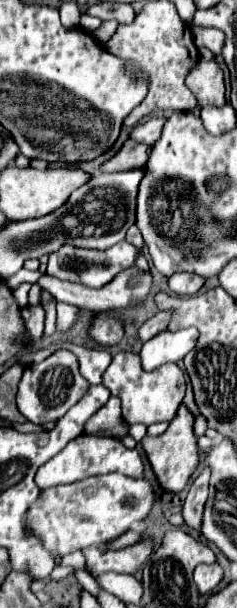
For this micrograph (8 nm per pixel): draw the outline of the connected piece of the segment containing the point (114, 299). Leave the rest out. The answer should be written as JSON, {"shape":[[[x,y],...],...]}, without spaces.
{"shape":[[[129,266],[123,272],[115,274],[115,278],[111,282],[107,282],[103,288],[87,288],[83,284],[65,282],[65,280],[59,280],[59,278],[47,276],[47,274],[37,284],[43,290],[51,292],[57,298],[57,302],[73,304],[73,306],[79,306],[79,308],[91,310],[91,312],[101,312],[101,310],[119,310],[119,308],[131,308],[131,306],[143,304],[151,292],[151,288],[153,288],[153,276],[151,276],[151,272],[145,272],[137,266]]]}

